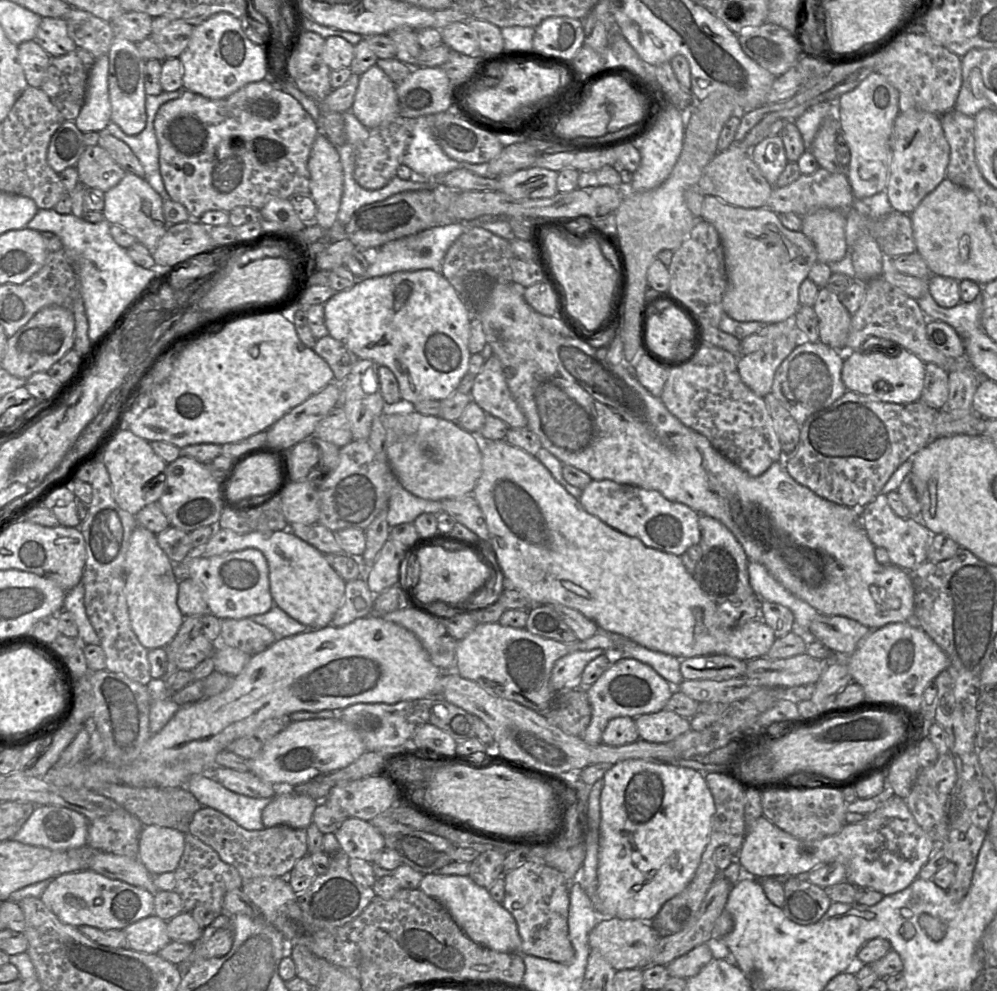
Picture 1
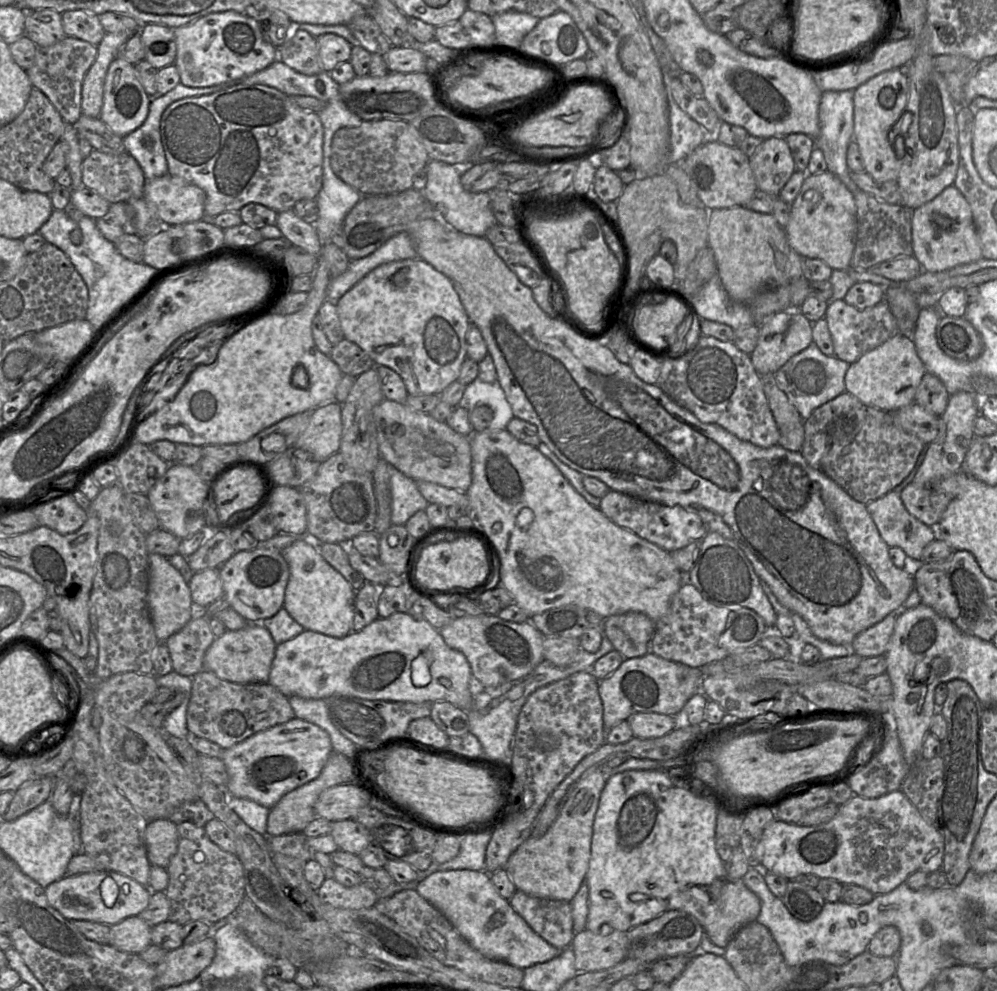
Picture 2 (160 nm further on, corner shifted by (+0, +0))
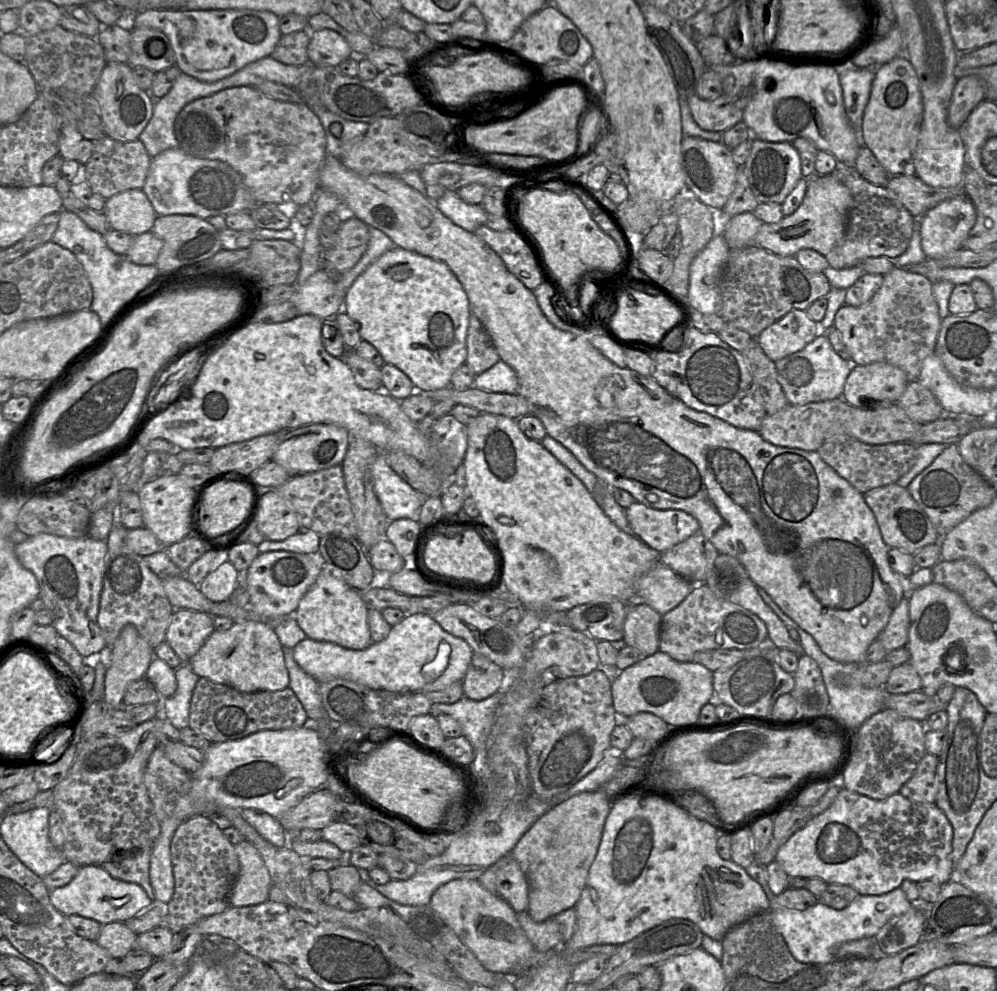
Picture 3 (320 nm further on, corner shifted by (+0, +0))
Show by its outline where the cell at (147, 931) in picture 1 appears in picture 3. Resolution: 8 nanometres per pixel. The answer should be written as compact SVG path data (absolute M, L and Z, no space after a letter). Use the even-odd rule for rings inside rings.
M111 922L102 925L96 942L113 957L122 959L137 948L138 935L125 922Z

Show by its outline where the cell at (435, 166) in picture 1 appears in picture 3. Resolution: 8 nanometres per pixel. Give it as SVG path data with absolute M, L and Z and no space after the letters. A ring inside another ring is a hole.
M445 190L442 197L436 201L436 206L454 224L471 233L485 225L488 217L481 204L468 204L452 190Z

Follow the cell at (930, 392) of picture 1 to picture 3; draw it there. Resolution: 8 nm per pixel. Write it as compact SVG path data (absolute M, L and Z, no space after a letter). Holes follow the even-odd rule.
M919 380L910 381L900 399L896 402L906 414L919 424L941 419L943 407Z

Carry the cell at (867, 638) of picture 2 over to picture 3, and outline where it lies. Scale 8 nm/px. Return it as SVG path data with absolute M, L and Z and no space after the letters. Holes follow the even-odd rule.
M903 597L876 640L879 640L887 651L902 648L907 644L909 629L909 599Z

